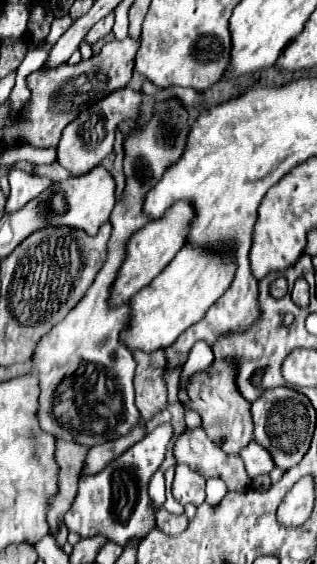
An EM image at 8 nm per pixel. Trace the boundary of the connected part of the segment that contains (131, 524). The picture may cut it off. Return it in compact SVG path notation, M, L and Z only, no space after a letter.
M159 424L153 432L145 434L143 440L125 450L113 462L109 462L101 472L83 476L79 480L79 492L65 518L67 530L77 532L81 538L105 536L111 542L117 542L121 548L133 542L141 542L155 526L155 514L151 510L147 486L153 472L161 468L171 438L173 426Z

